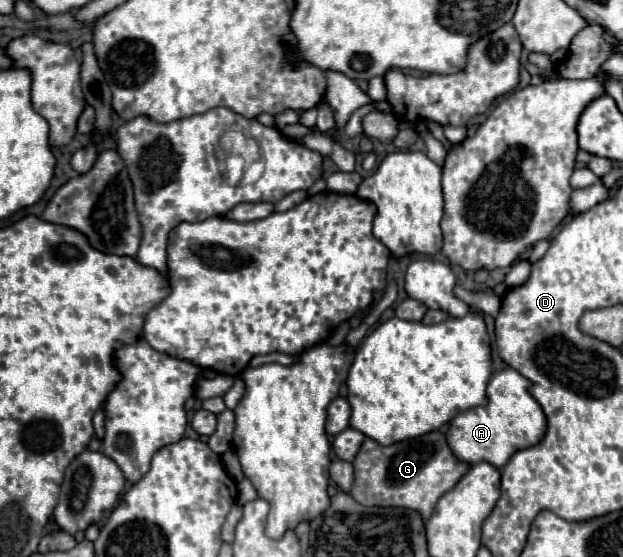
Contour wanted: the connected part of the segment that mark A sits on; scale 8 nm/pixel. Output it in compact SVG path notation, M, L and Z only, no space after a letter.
M511 367L493 373L487 385L487 405L467 409L451 421L451 427L447 431L447 443L453 455L467 465L487 461L499 469L509 461L515 451L539 443L545 435L547 421L541 405L527 391L529 385L531 383Z

